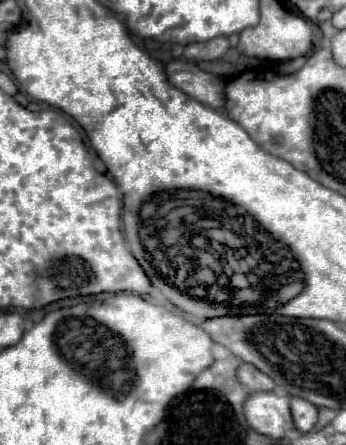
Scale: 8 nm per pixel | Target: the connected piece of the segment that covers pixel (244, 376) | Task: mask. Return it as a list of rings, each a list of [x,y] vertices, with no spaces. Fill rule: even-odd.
[[[241,365],[237,371],[237,379],[243,383],[243,387],[251,393],[259,393],[259,391],[273,391],[275,383],[271,377],[265,377],[265,373],[261,373],[259,369],[253,369],[253,365]]]

